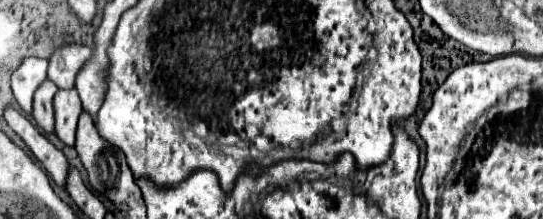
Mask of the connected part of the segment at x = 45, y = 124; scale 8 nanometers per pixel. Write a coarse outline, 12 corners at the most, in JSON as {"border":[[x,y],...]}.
{"border":[[50,79],[34,93],[32,117],[44,131],[54,131]]}

